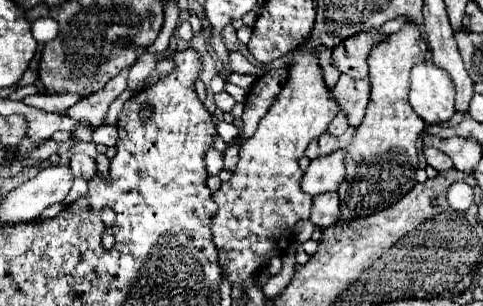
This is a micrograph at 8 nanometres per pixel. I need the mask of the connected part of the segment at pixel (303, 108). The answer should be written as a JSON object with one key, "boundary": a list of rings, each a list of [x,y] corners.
{"boundary":[[[314,48],[302,50],[294,54],[292,64],[288,68],[290,76],[282,92],[278,94],[274,106],[268,110],[268,114],[260,120],[260,126],[256,134],[240,144],[240,162],[228,182],[222,182],[222,186],[212,194],[212,200],[216,202],[218,210],[210,218],[210,230],[212,230],[212,240],[218,250],[218,264],[222,270],[222,276],[230,282],[230,286],[240,286],[246,288],[248,284],[254,282],[254,276],[258,276],[274,256],[282,256],[286,250],[286,244],[292,242],[294,238],[294,224],[298,220],[306,220],[310,216],[312,208],[312,196],[302,192],[300,182],[304,172],[298,166],[298,160],[304,156],[306,146],[318,138],[332,118],[336,116],[336,100],[330,96],[328,86],[324,84],[322,68],[320,62],[314,54]]]}

